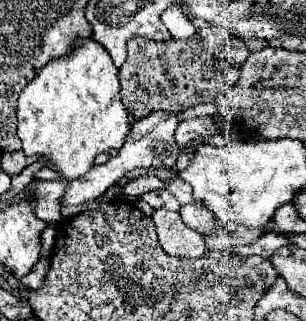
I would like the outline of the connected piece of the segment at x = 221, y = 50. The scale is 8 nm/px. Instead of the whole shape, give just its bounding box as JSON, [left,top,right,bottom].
[119,22,249,120]

